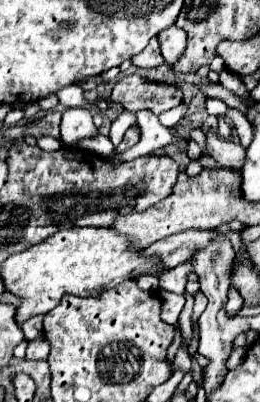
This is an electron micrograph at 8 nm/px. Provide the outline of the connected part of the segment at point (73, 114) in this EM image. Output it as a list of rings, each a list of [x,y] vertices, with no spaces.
[[[65,109],[61,121],[61,139],[65,145],[75,145],[83,137],[97,133],[89,109]]]

